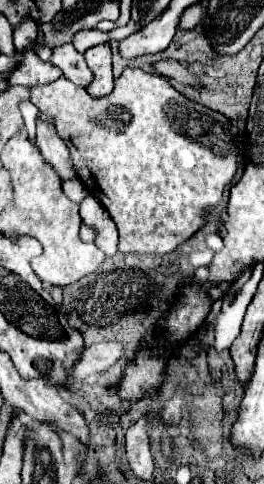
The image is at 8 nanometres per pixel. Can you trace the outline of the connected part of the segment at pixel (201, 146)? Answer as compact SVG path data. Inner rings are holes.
M126 68L122 72L120 78L116 78L114 82L114 90L112 94L108 96L102 96L102 98L92 98L84 88L80 86L74 86L68 78L60 76L56 82L50 82L46 86L34 86L30 88L30 102L40 110L44 112L46 116L50 116L54 120L54 126L60 134L60 138L66 142L68 150L70 150L70 160L72 160L72 166L78 174L78 178L84 182L84 186L90 190L90 184L92 184L92 194L100 200L100 204L110 212L112 220L116 222L118 226L118 232L120 232L120 252L124 254L130 254L130 252L138 252L138 254L168 254L172 250L176 250L184 240L188 240L202 224L202 214L208 206L214 206L220 202L222 194L224 194L224 188L232 182L240 162L238 162L238 146L234 142L234 136L230 134L232 132L232 126L230 126L230 120L226 116L222 116L220 112L214 112L210 108L204 108L200 106L198 102L192 102L188 100L186 96L182 96L180 92L176 92L168 78L164 76L158 76L158 74L148 74L140 68Z

